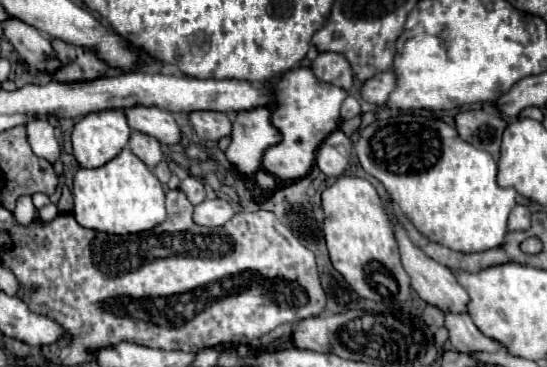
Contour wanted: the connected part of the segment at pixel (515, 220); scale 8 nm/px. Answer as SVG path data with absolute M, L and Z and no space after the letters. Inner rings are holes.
M515 205L509 215L509 229L511 231L525 231L531 227L531 211L525 205Z

